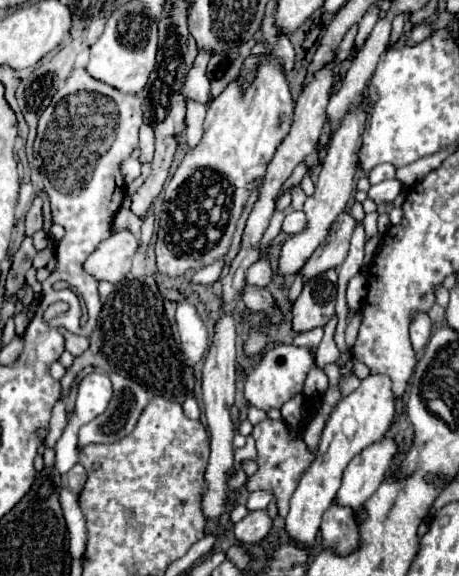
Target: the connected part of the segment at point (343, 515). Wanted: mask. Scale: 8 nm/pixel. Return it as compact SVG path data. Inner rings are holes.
M331 504L331 508L323 514L321 524L321 546L323 550L333 550L339 556L347 556L359 548L359 532L353 520L351 508L341 508Z

